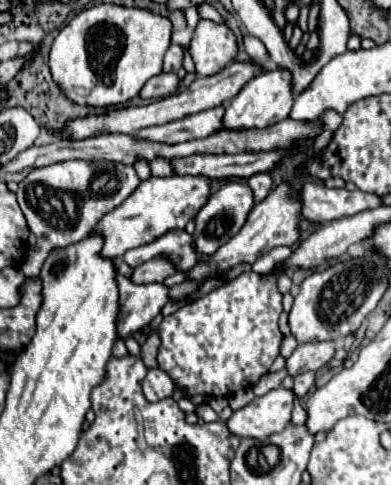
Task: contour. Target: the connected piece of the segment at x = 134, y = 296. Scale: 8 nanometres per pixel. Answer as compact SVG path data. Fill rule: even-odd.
M118 276L120 286L120 320L118 334L128 338L132 332L150 324L162 306L168 302L170 288L164 282L154 284L134 284L132 280Z

